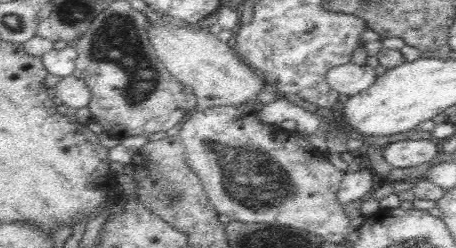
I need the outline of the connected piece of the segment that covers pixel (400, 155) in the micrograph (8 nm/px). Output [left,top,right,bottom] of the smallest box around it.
[383,139,439,169]

